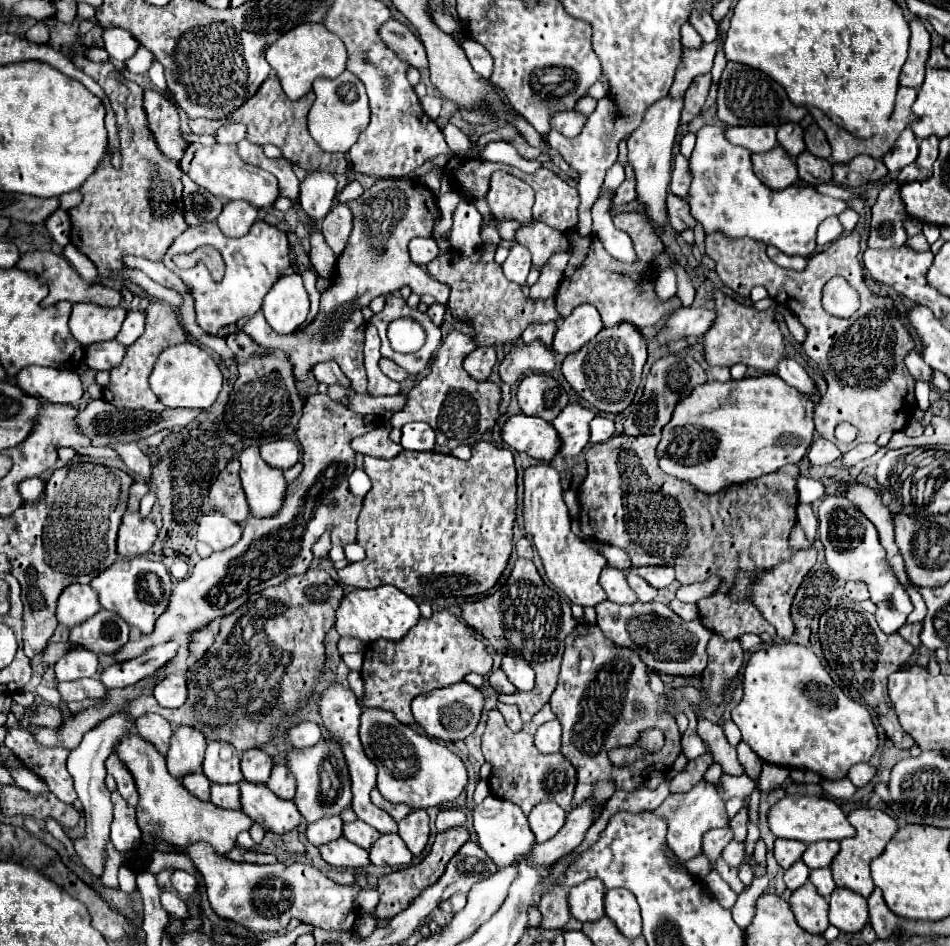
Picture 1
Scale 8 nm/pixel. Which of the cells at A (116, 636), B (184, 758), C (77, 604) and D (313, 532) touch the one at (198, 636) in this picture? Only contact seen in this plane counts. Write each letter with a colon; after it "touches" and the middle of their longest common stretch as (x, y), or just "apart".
A: apart
B: apart
C: apart
D: touches (201, 626)

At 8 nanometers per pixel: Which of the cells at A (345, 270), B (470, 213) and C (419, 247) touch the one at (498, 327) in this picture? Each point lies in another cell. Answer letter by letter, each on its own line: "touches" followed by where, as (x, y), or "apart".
A: touches (442, 283)
B: touches (470, 254)
C: touches (433, 259)

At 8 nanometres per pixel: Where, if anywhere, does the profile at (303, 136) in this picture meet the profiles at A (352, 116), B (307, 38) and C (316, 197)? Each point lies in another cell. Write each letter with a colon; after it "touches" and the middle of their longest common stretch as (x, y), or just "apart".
A: touches (312, 136)
B: touches (284, 90)
C: touches (322, 171)

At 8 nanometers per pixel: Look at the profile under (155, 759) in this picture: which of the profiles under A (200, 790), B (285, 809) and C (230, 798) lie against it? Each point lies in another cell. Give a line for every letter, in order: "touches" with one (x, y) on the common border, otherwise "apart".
A: touches (192, 793)
B: touches (247, 815)
C: touches (224, 807)

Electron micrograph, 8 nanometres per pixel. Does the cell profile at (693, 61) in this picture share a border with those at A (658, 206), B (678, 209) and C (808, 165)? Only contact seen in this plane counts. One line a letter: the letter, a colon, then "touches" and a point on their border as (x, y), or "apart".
A: touches (675, 96)
B: apart
C: apart

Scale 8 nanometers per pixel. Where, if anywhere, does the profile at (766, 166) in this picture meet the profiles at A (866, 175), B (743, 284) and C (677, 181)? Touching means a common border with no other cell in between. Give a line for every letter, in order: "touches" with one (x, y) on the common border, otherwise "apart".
A: apart
B: apart
C: apart

